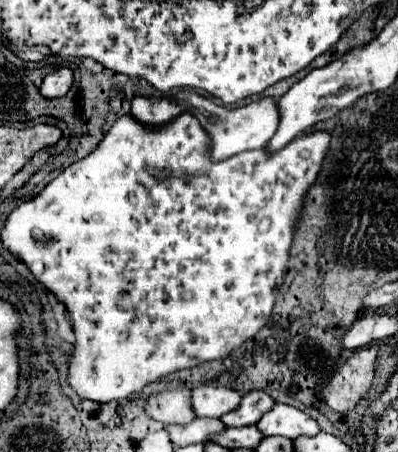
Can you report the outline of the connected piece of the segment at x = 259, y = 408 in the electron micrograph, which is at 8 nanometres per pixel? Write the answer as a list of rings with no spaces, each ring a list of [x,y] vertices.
[[[253,390],[253,392],[243,394],[241,406],[237,410],[225,414],[221,420],[229,428],[257,424],[259,418],[263,418],[263,414],[267,414],[267,410],[271,410],[271,406],[275,406],[275,400],[269,394],[265,394],[261,390]]]

